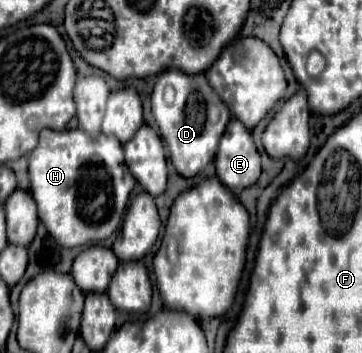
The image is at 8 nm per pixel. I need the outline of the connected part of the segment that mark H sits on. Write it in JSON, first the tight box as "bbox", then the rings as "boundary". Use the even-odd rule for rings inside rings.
{"bbox":[28,129,136,247],"boundary":[[[42,129],[40,131],[40,143],[34,151],[28,153],[28,165],[30,165],[30,193],[38,205],[38,217],[46,225],[48,233],[62,245],[62,247],[76,247],[76,245],[90,245],[98,243],[106,237],[110,237],[124,219],[124,211],[128,205],[130,191],[136,183],[132,173],[128,173],[128,167],[124,163],[124,151],[122,143],[116,141],[116,137],[108,137],[104,133],[98,133],[96,137],[84,133],[78,129]]]}

